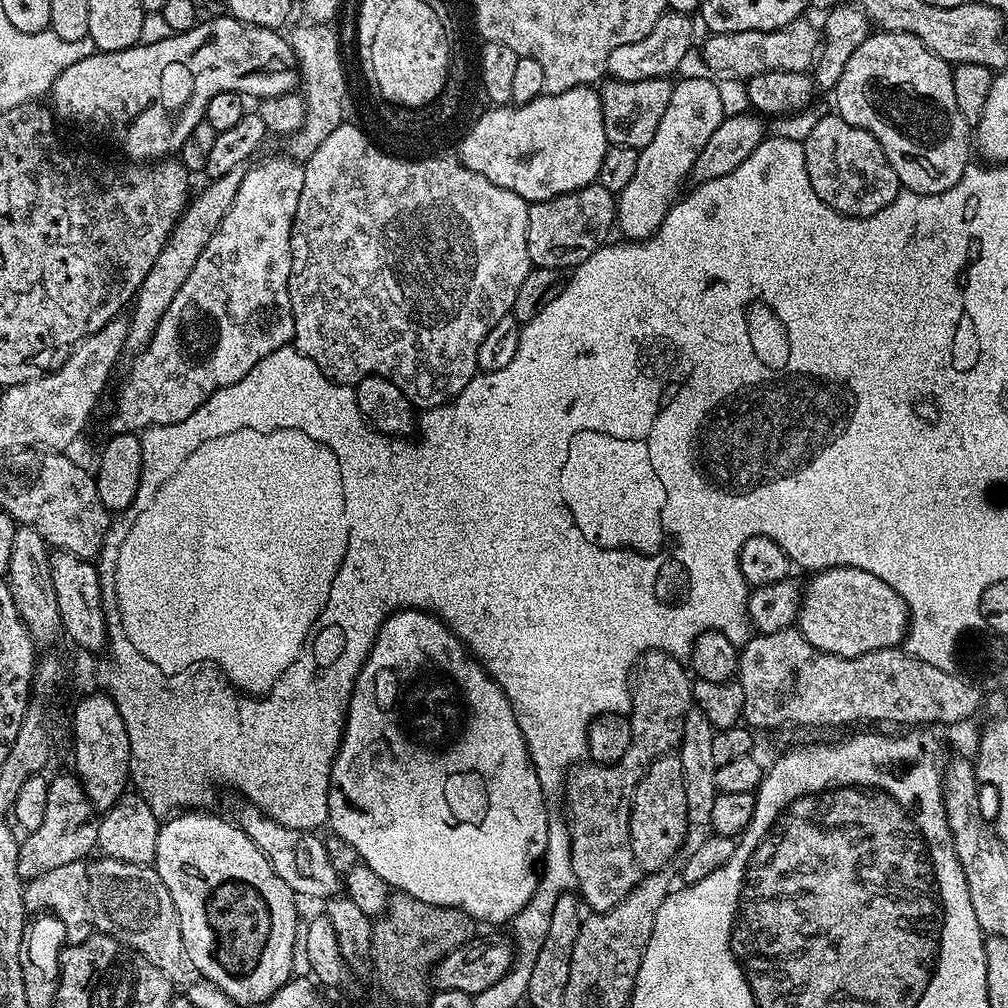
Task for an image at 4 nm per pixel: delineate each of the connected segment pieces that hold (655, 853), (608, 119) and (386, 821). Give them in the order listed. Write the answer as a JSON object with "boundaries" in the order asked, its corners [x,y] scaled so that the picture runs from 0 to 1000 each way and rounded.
{"boundaries":[[[[674,749],[654,750],[643,761],[627,792],[627,810],[623,813],[623,818],[629,851],[640,866],[662,862],[671,844],[680,840],[683,801]]],[[[663,77],[637,81],[600,78],[594,84],[593,90],[597,101],[597,121],[604,144],[612,143],[632,149],[645,145],[645,137],[649,137],[653,121],[657,121],[657,113],[661,113],[661,105],[665,105],[667,84],[668,80]]],[[[400,603],[397,607],[392,607],[390,611],[382,613],[379,621],[375,625],[375,629],[371,633],[367,649],[363,653],[363,657],[359,661],[359,665],[353,674],[353,681],[349,686],[349,692],[345,697],[345,709],[341,718],[341,731],[337,734],[337,743],[331,752],[331,760],[327,768],[327,784],[325,785],[325,817],[329,821],[328,824],[332,828],[343,831],[343,835],[347,835],[347,839],[351,839],[351,843],[355,843],[360,857],[367,863],[371,863],[375,867],[375,871],[382,873],[386,882],[402,885],[411,891],[419,891],[419,895],[427,895],[431,899],[453,901],[461,905],[464,909],[467,909],[469,914],[472,915],[477,915],[476,913],[500,913],[500,915],[506,915],[519,903],[522,895],[526,895],[526,891],[532,882],[534,858],[540,852],[542,827],[544,826],[544,815],[546,813],[546,805],[544,806],[544,802],[540,797],[542,797],[542,791],[538,780],[534,776],[532,761],[528,758],[528,753],[524,747],[522,732],[518,732],[518,724],[510,712],[510,704],[506,700],[502,688],[494,681],[494,677],[490,677],[490,673],[477,661],[476,656],[460,642],[460,638],[448,628],[439,615],[436,615],[434,611],[430,611],[427,607],[416,607],[413,603]]]]}

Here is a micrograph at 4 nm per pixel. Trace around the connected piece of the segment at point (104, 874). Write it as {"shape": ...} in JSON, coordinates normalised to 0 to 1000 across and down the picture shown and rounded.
{"shape":[[[106,851],[92,852],[87,857],[87,895],[86,904],[89,906],[89,917],[98,928],[113,931],[118,937],[124,937],[132,940],[137,946],[141,946],[161,966],[171,973],[172,977],[190,976],[199,971],[198,963],[192,958],[188,946],[185,946],[185,935],[181,935],[181,923],[179,922],[179,908],[173,903],[173,891],[169,891],[169,883],[157,871],[154,860],[145,857],[130,857],[129,855],[117,855]]]}

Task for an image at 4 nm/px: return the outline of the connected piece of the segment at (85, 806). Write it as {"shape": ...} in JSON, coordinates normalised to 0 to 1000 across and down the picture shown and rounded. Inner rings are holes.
{"shape":[[[71,768],[56,771],[53,769],[48,775],[46,815],[42,815],[38,823],[27,826],[20,833],[18,867],[21,874],[33,873],[42,867],[50,867],[50,863],[58,863],[58,859],[65,859],[67,855],[90,850],[90,845],[95,841],[98,818],[97,807],[87,795],[78,773]]]}

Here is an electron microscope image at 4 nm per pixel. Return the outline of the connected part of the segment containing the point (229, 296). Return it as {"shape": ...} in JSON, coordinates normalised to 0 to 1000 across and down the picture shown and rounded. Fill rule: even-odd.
{"shape":[[[281,158],[251,162],[243,170],[232,192],[232,200],[192,260],[188,276],[185,276],[181,288],[173,292],[173,300],[169,300],[165,312],[161,312],[149,339],[140,349],[134,350],[132,357],[135,358],[124,371],[115,393],[114,424],[118,428],[138,430],[153,421],[173,423],[188,417],[188,411],[218,385],[244,375],[264,351],[272,351],[272,347],[291,340],[292,312],[286,281],[292,269],[290,234],[292,238],[292,219],[296,196],[300,192],[302,168],[293,158]]]}

